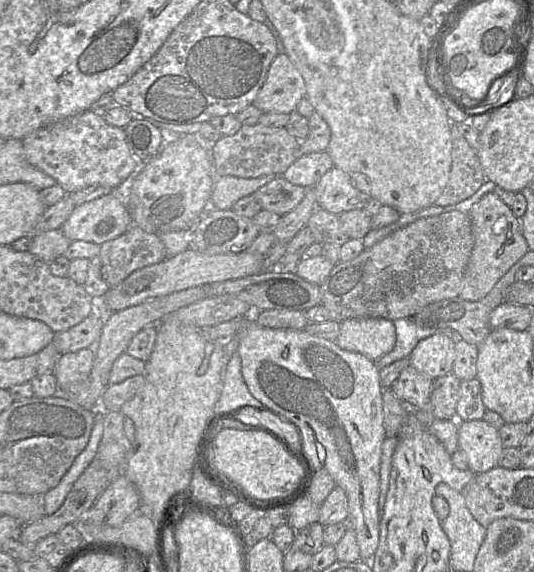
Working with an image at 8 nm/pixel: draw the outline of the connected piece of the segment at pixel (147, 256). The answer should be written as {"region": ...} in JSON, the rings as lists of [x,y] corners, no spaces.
{"region":[[[130,226],[120,236],[100,245],[101,274],[112,288],[132,272],[165,260],[168,255],[160,236]]]}

